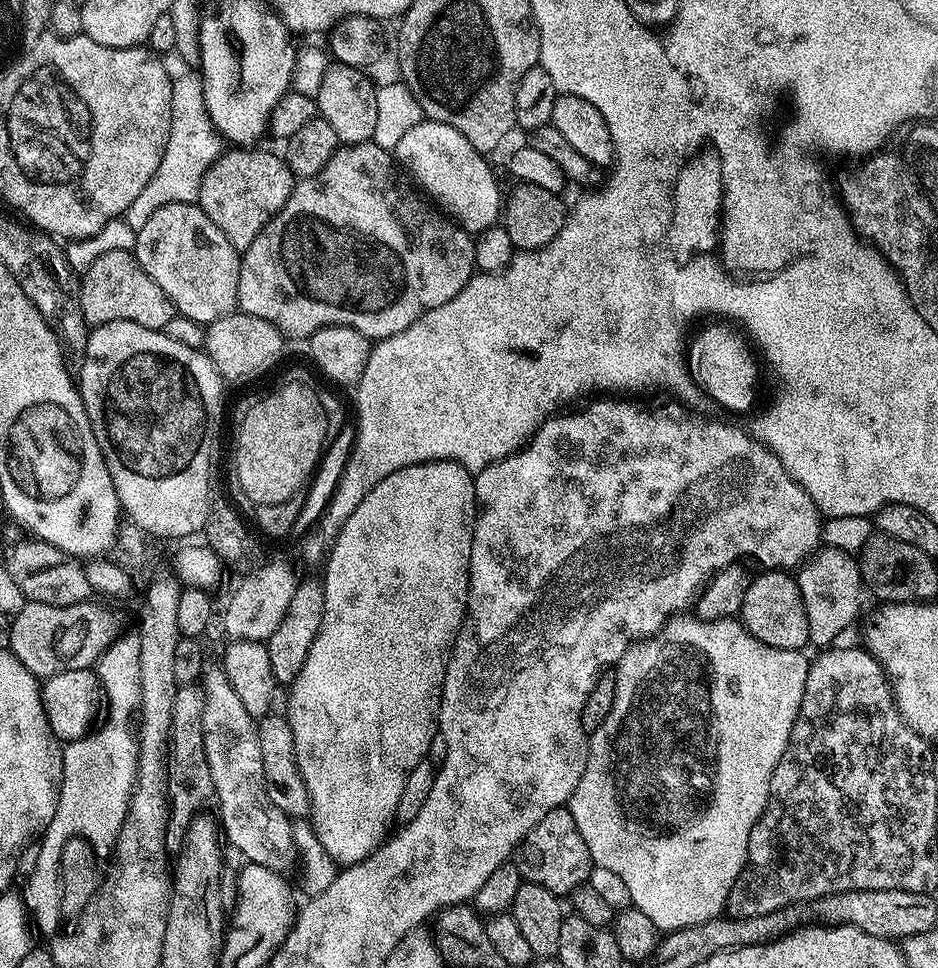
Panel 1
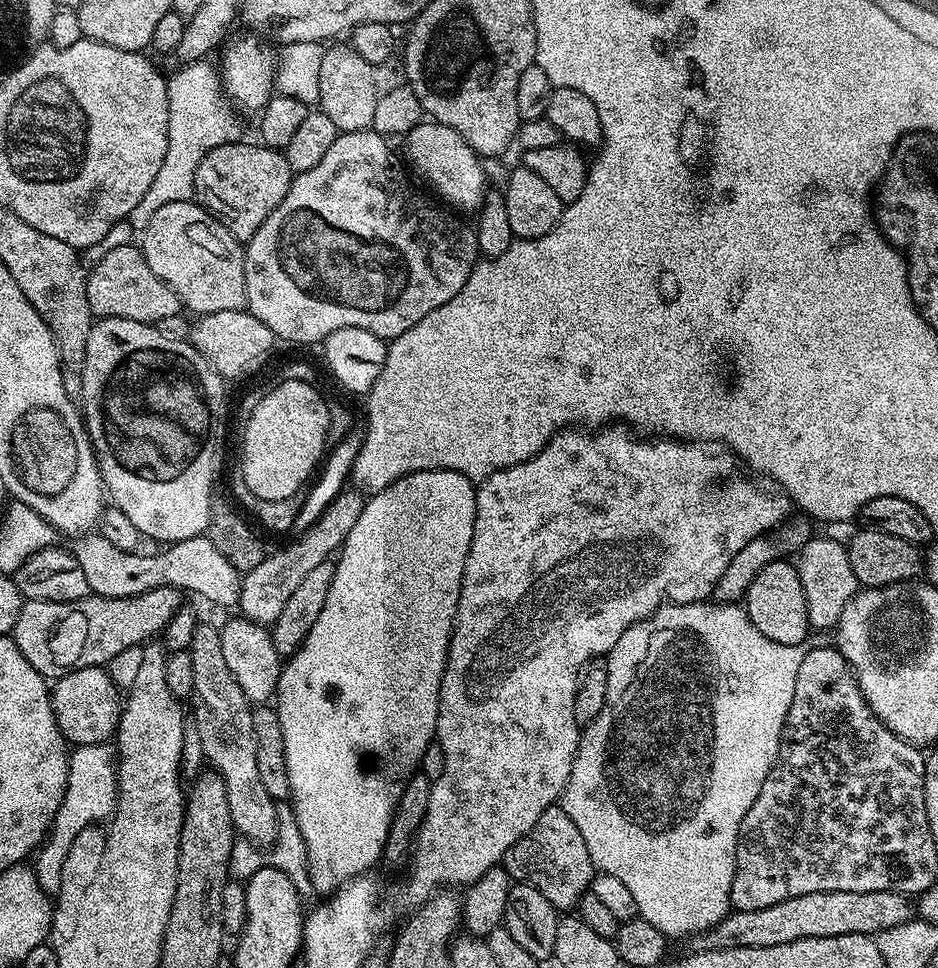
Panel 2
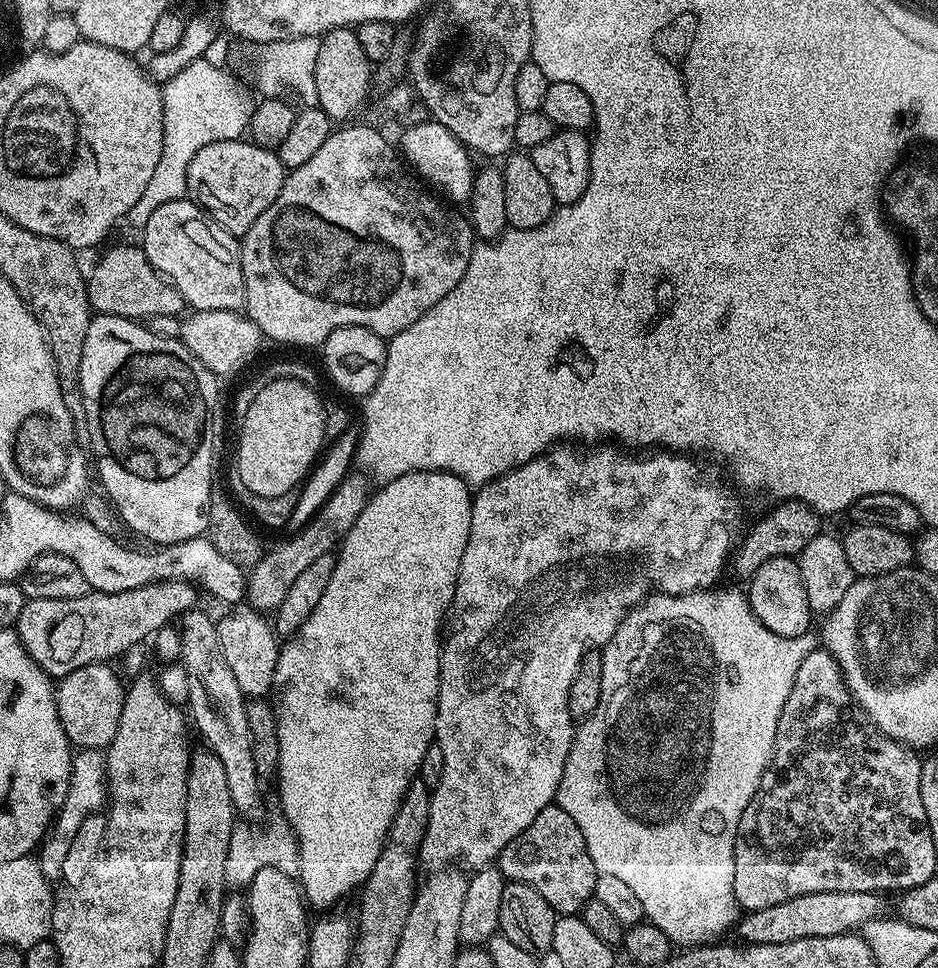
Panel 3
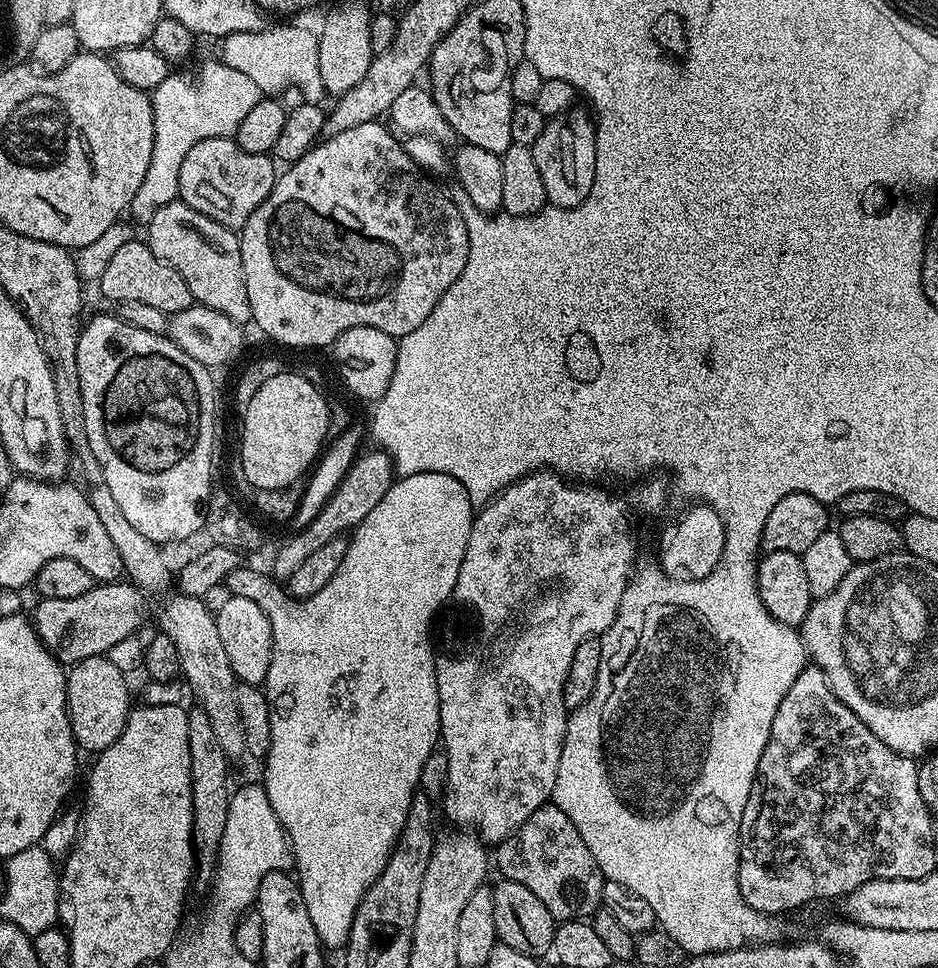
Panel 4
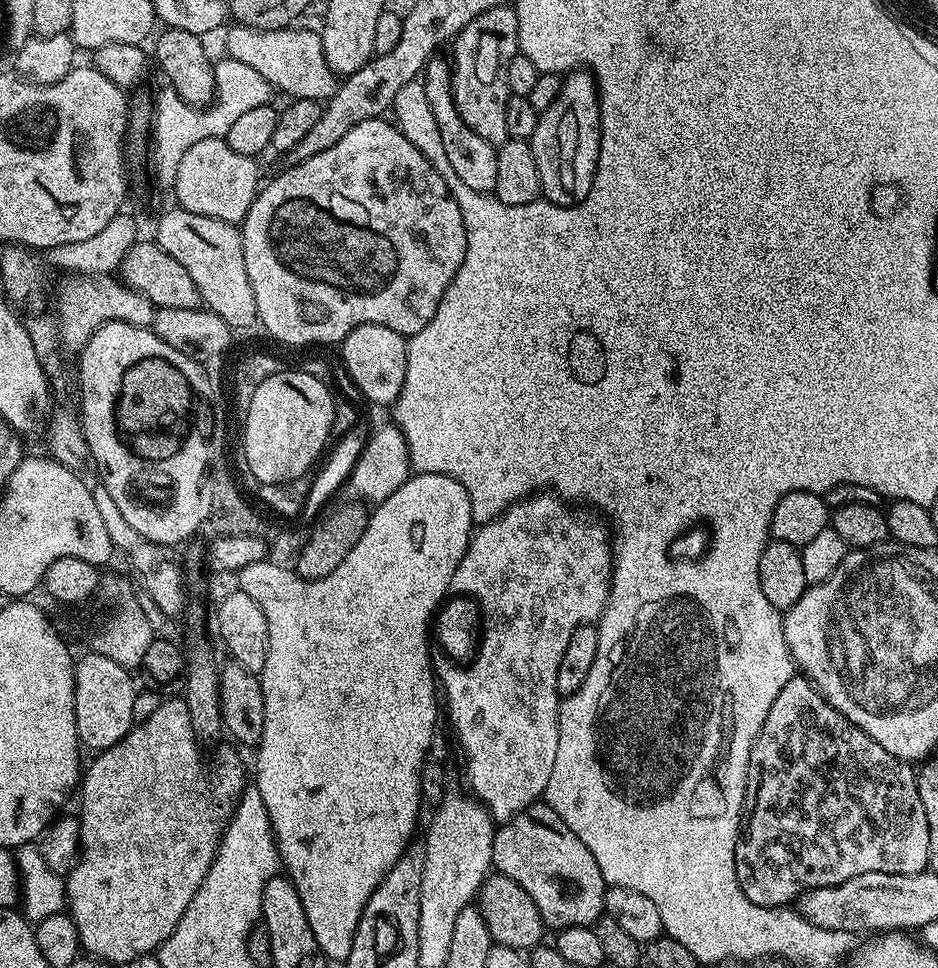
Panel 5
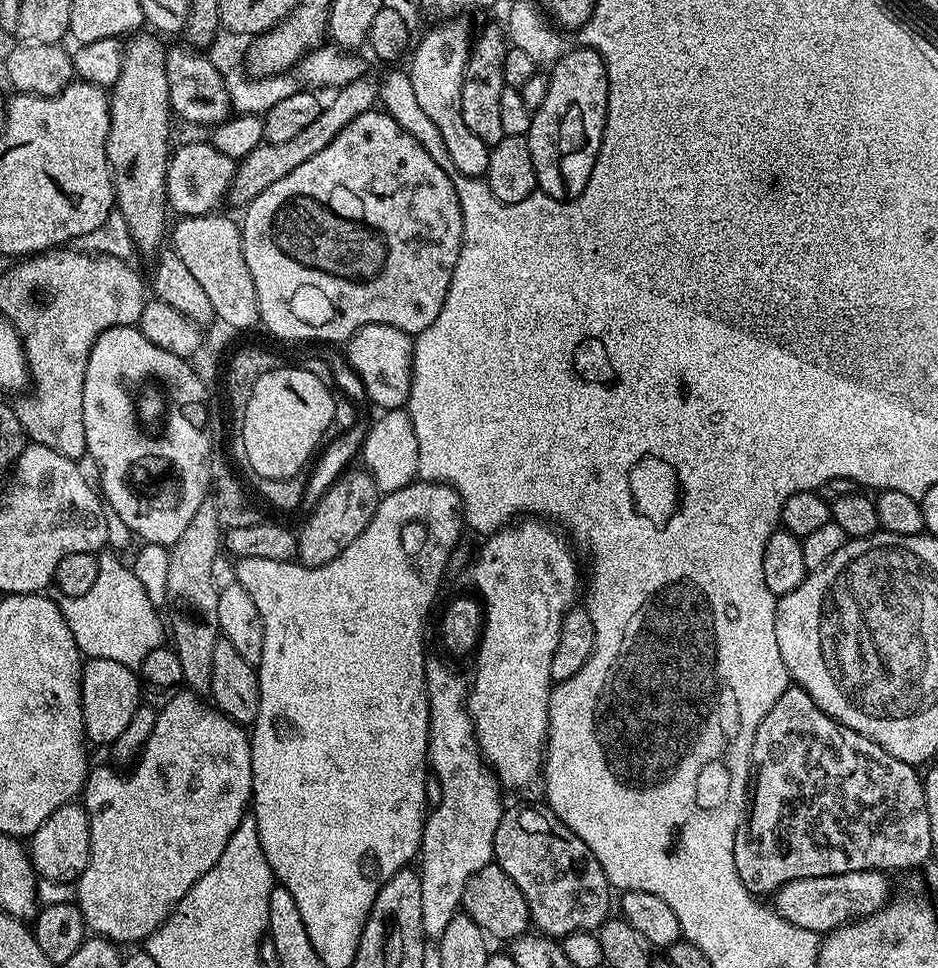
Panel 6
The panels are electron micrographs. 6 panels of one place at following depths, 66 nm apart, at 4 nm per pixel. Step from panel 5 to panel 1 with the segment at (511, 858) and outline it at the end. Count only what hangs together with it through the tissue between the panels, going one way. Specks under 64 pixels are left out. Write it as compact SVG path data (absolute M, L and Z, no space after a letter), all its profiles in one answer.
M567 807L550 810L550 814L546 814L546 818L526 834L515 850L514 863L527 883L542 886L561 898L585 883L594 867L590 850L586 842L582 842L582 834L578 834L578 826L574 826L574 818Z

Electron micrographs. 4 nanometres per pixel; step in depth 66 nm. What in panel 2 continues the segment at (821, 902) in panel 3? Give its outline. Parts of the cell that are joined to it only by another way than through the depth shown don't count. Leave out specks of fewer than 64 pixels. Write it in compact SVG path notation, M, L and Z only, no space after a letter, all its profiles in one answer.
M826 890L814 894L798 894L798 898L786 898L766 906L762 910L729 911L724 919L690 940L693 952L709 952L719 948L765 948L786 946L786 942L798 942L802 938L834 938L842 934L863 936L885 932L913 919L914 908L903 892L851 892L850 890Z

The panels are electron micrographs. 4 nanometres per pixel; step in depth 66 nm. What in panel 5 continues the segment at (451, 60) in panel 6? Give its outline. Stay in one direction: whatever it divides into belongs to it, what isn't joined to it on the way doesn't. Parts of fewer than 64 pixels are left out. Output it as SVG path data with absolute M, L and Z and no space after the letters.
M437 54L424 65L422 83L426 102L430 102L430 110L434 112L434 122L438 122L438 134L442 134L442 146L446 150L446 158L453 168L454 174L465 186L475 192L495 193L498 178L497 145L486 142L486 138L474 134L458 114L458 106L452 97L452 69L447 59Z

